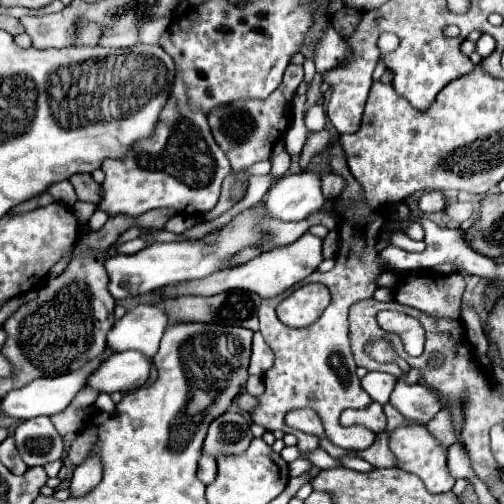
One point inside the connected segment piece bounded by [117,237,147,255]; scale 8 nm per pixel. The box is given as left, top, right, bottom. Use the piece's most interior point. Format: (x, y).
(136, 245)

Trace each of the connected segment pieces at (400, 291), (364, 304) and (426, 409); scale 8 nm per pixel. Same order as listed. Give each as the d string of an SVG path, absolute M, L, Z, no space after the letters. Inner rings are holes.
M423 271L423 273L417 273L417 275L409 275L405 281L401 277L399 285L395 287L395 299L403 305L409 305L409 307L415 307L419 311L425 311L433 317L446 317L456 319L460 317L461 300L463 295L463 289L465 289L465 281L461 275L451 275L451 277L441 277L437 275L435 271Z
M375 299L369 301L359 301L351 307L349 313L349 339L351 339L351 349L355 355L355 363L359 367L365 367L367 371L383 371L381 369L369 369L369 355L365 353L365 345L369 339L387 339L387 333L377 325L377 313L381 311L381 303Z
M405 373L399 377L397 387L391 395L391 405L405 417L405 419L413 419L419 423L429 423L439 409L443 407L439 393L435 389L427 389L427 385L423 383L413 383L409 385L405 381ZM429 399L429 401L425 401Z

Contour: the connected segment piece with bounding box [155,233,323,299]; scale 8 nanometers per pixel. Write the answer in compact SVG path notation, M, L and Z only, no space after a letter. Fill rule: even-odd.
M305 233L295 243L271 249L267 253L261 253L255 259L247 261L245 265L233 267L229 271L219 271L219 273L209 275L205 279L177 283L177 285L171 285L171 287L167 285L163 289L157 289L155 293L167 293L165 299L171 299L171 297L181 297L181 295L217 295L217 293L225 293L229 289L249 289L249 291L257 293L259 297L275 297L283 291L287 291L289 287L293 287L295 283L303 281L305 277L309 277L321 265L321 261L323 261L321 239L311 235L311 233Z

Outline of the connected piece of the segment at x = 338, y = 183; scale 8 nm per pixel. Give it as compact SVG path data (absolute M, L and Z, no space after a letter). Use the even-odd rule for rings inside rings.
M327 173L325 175L325 191L323 191L323 195L327 199L335 199L337 193L343 191L343 187L345 187L345 181L341 177L337 177L335 173Z

